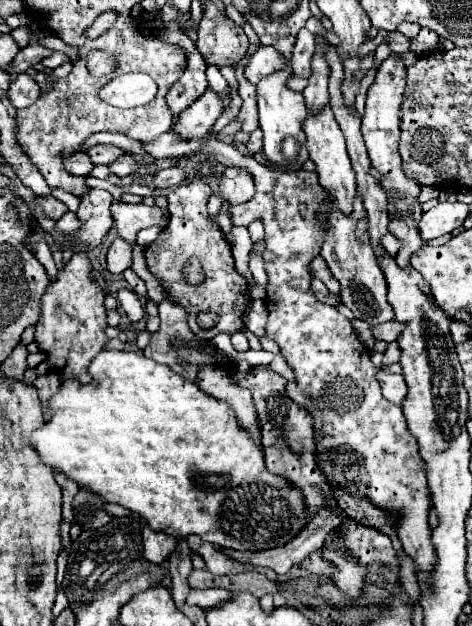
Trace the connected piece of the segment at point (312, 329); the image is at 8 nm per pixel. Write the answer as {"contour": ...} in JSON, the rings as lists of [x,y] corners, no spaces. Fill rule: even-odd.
{"contour":[[[172,130],[164,136],[158,136],[156,140],[144,144],[144,150],[152,158],[172,158],[172,156],[188,156],[192,152],[202,152],[206,156],[216,158],[222,166],[230,168],[246,168],[256,184],[256,194],[246,204],[230,206],[230,220],[234,226],[250,226],[256,218],[262,220],[266,230],[266,250],[264,250],[264,268],[268,274],[268,288],[266,288],[266,306],[268,306],[268,322],[266,322],[266,336],[272,338],[280,346],[280,354],[292,368],[296,376],[296,386],[314,402],[314,408],[302,406],[314,420],[314,434],[318,436],[316,442],[316,460],[320,472],[326,476],[326,480],[332,480],[332,486],[338,486],[350,496],[366,498],[376,508],[384,508],[396,514],[396,534],[400,542],[406,548],[406,554],[414,558],[416,570],[430,570],[430,564],[434,564],[434,546],[430,544],[430,526],[428,526],[428,514],[432,506],[432,496],[426,480],[426,464],[420,460],[418,444],[414,436],[408,432],[408,424],[402,412],[402,406],[390,404],[382,392],[380,384],[376,380],[378,368],[370,360],[368,348],[360,342],[356,332],[352,330],[352,324],[348,318],[344,318],[334,306],[322,304],[314,298],[310,290],[310,272],[308,262],[320,254],[322,246],[322,226],[316,222],[318,206],[326,200],[324,188],[318,184],[316,172],[282,172],[276,168],[268,168],[254,160],[254,156],[246,156],[238,152],[234,146],[214,138],[190,138],[182,140]]]}

